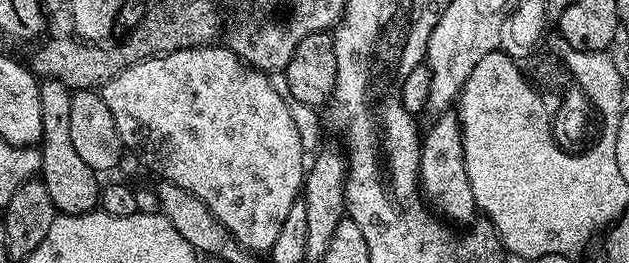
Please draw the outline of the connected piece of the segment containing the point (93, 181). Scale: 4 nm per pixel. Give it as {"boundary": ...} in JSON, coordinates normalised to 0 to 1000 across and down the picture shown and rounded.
{"boundary":[[[78,304],[65,323],[64,433],[67,437],[67,681],[76,707],[76,738],[83,738],[87,795],[100,821],[130,821],[135,806],[148,806],[159,776],[157,658],[148,654],[121,586],[121,555],[114,555],[114,464],[111,460],[113,338]]]}

